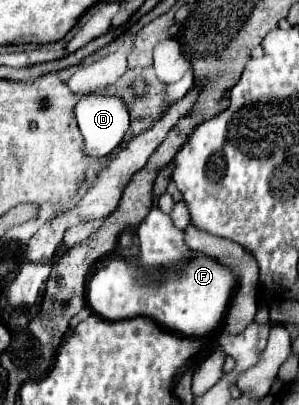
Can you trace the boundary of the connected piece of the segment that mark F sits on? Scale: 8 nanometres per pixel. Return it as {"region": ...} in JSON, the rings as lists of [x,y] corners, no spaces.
{"region":[[[154,206],[148,216],[142,220],[142,224],[137,227],[136,235],[140,240],[140,256],[134,262],[108,262],[104,268],[100,268],[90,284],[88,284],[88,306],[92,312],[108,322],[118,322],[118,320],[130,320],[136,316],[146,316],[154,320],[158,326],[162,326],[168,332],[202,340],[214,334],[220,326],[222,320],[226,318],[228,304],[234,298],[234,292],[238,288],[238,274],[232,266],[222,264],[216,256],[196,252],[192,250],[186,240],[184,240],[184,230],[178,230],[172,222],[172,216],[162,212],[158,206]]]}

